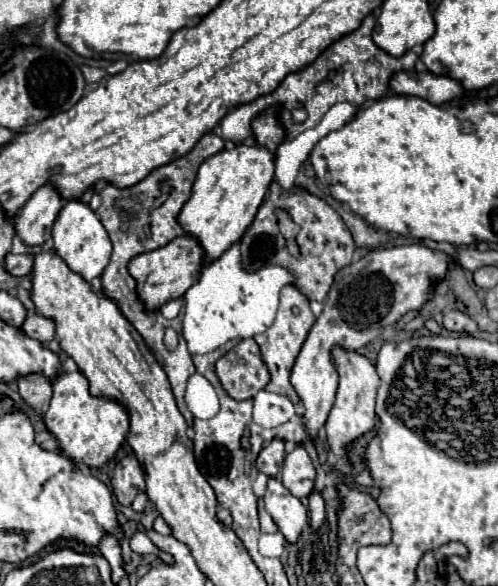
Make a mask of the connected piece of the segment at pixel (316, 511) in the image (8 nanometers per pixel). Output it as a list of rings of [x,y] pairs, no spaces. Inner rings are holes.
[[[312,490],[310,496],[308,496],[308,508],[310,508],[310,526],[316,530],[320,528],[322,520],[324,520],[324,498],[322,498],[322,492],[318,490]]]

